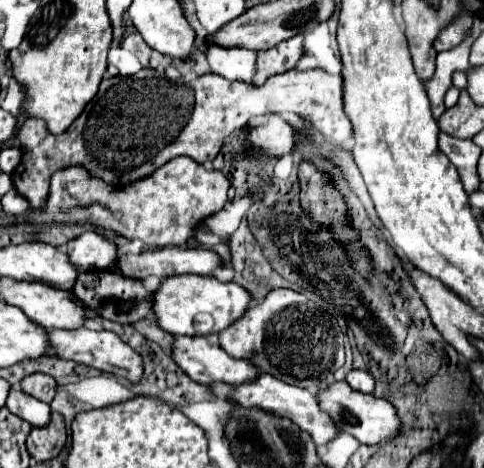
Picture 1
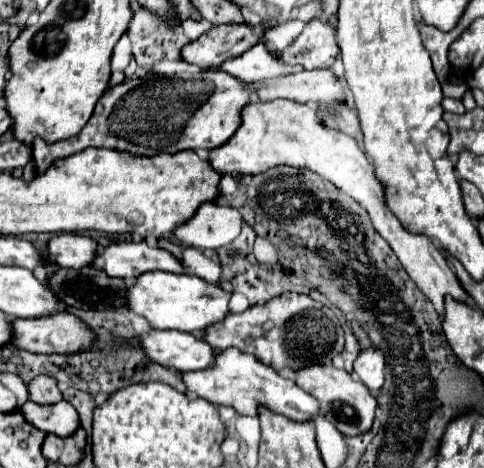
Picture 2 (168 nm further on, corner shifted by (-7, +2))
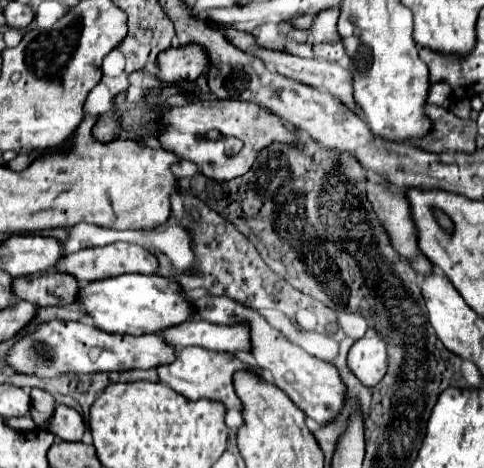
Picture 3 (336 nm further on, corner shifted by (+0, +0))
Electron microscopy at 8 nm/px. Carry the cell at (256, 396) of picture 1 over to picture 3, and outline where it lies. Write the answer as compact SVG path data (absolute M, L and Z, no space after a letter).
M201 347L177 349L175 353L177 353L177 357L173 359L173 365L161 365L161 369L157 369L159 381L167 383L171 389L175 389L177 393L181 393L183 397L187 397L191 401L197 401L197 399L205 397L205 399L213 399L213 401L225 403L227 409L241 411L241 401L235 395L231 377L239 369L251 369L249 365L239 361L235 355L217 353L217 351L209 351L209 349L201 349Z

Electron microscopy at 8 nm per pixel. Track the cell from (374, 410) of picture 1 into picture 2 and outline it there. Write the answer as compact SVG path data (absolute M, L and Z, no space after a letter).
M306 367L296 371L296 383L310 393L314 399L318 399L320 403L320 413L344 435L354 437L354 435L364 435L370 431L372 423L374 423L374 413L378 409L378 401L376 397L368 391L368 387L354 379L350 373L346 373L344 369L336 369L336 367Z

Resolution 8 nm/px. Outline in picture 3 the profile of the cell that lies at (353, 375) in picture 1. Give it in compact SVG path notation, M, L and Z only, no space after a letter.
M369 327L351 347L347 363L363 385L375 387L387 373L387 345L381 335Z

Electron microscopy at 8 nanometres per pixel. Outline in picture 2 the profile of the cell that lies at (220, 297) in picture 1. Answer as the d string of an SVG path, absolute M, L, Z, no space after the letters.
M150 271L144 273L136 279L132 289L128 291L128 307L146 317L152 329L176 329L176 331L186 331L186 333L196 333L204 331L212 323L224 321L226 315L230 313L228 303L230 303L232 293L226 291L220 285L206 283L204 279L196 275L172 275L164 271Z

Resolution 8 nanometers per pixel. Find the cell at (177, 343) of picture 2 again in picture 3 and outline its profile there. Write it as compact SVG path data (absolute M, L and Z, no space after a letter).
M49 321L39 323L33 329L25 327L13 347L5 355L5 365L23 375L37 375L41 379L55 379L65 373L101 373L101 371L129 371L129 369L153 369L171 363L175 357L173 345L165 343L161 335L129 337L99 331L89 323L77 321Z

